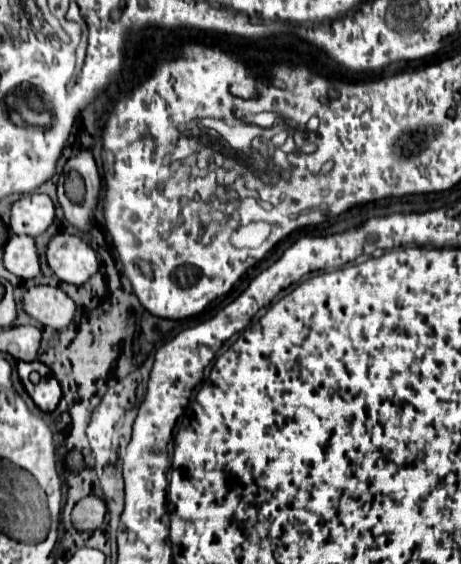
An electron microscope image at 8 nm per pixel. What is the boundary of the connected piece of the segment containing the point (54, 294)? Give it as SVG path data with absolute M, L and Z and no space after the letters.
M50 285L30 287L24 293L24 309L44 327L66 329L76 315L74 301L60 289Z

